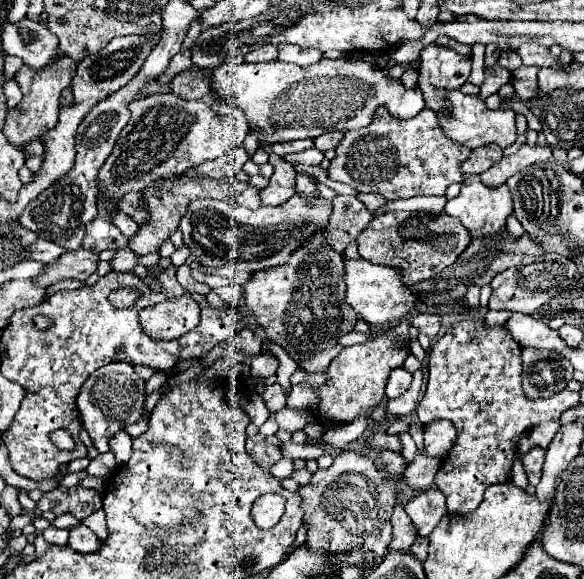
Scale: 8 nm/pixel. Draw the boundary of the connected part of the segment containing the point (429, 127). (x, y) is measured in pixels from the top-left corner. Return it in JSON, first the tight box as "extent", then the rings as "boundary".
{"extent":[328,109,470,199],"boundary":[[[380,109],[374,121],[358,131],[348,131],[336,147],[336,157],[330,161],[328,175],[332,181],[342,181],[362,193],[378,193],[384,199],[404,199],[414,195],[444,195],[450,183],[464,179],[460,163],[470,155],[470,149],[454,143],[440,133],[436,113],[422,109],[412,119],[390,117]]]}

